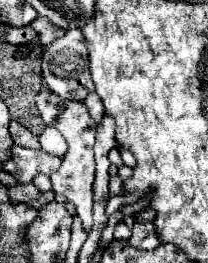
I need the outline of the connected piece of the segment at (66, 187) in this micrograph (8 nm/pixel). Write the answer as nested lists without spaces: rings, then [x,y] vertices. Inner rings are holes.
[[[40,92],[36,96],[36,106],[40,112],[40,118],[46,126],[52,126],[56,130],[60,130],[60,134],[66,138],[68,142],[68,152],[64,156],[62,166],[58,168],[58,172],[54,172],[54,176],[50,176],[52,180],[52,190],[60,196],[64,196],[66,200],[76,204],[78,216],[82,218],[82,226],[86,232],[92,230],[94,220],[92,220],[92,206],[94,206],[94,198],[92,198],[92,182],[94,182],[94,128],[96,122],[92,120],[92,116],[88,114],[86,106],[82,102],[72,102],[72,100],[62,100],[60,96],[54,96],[52,92]]]

